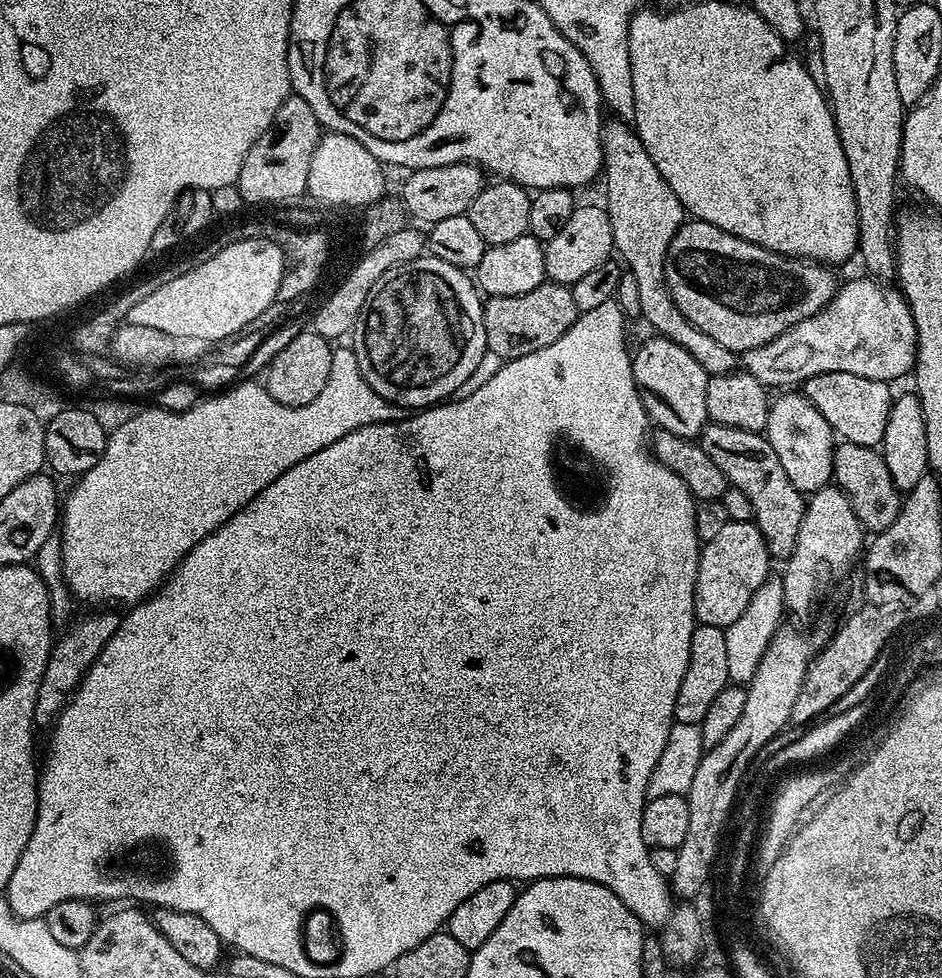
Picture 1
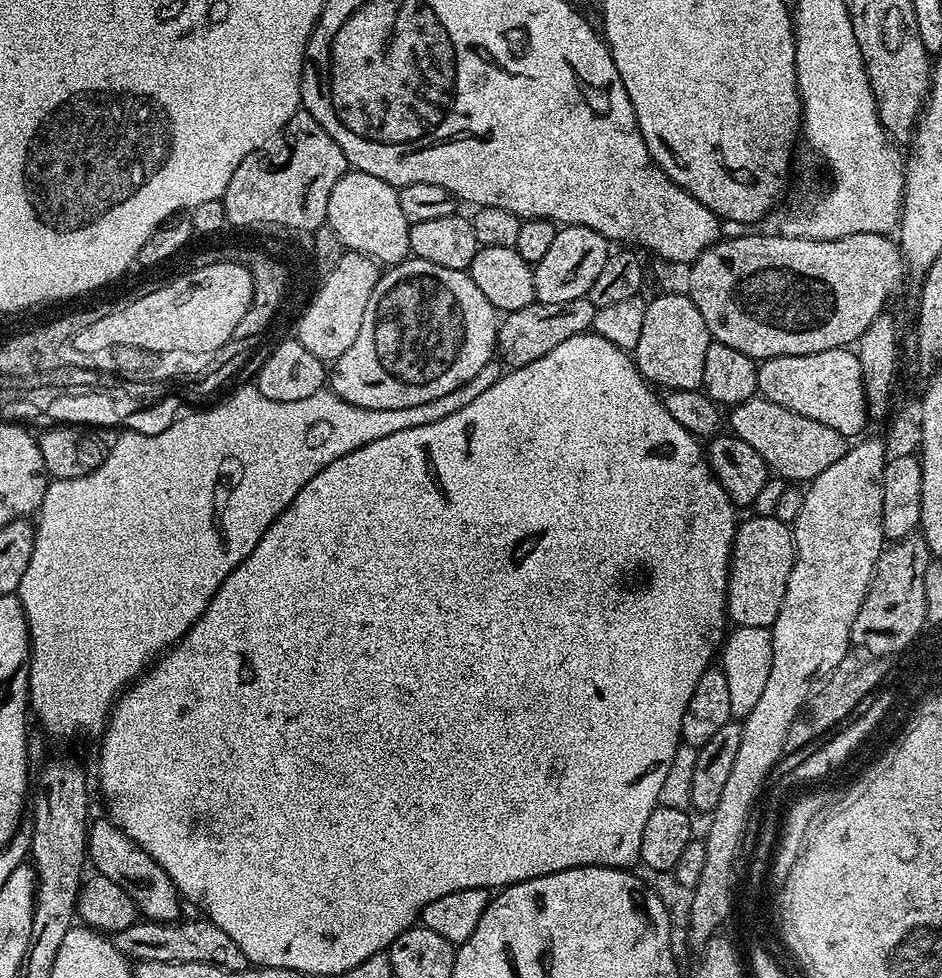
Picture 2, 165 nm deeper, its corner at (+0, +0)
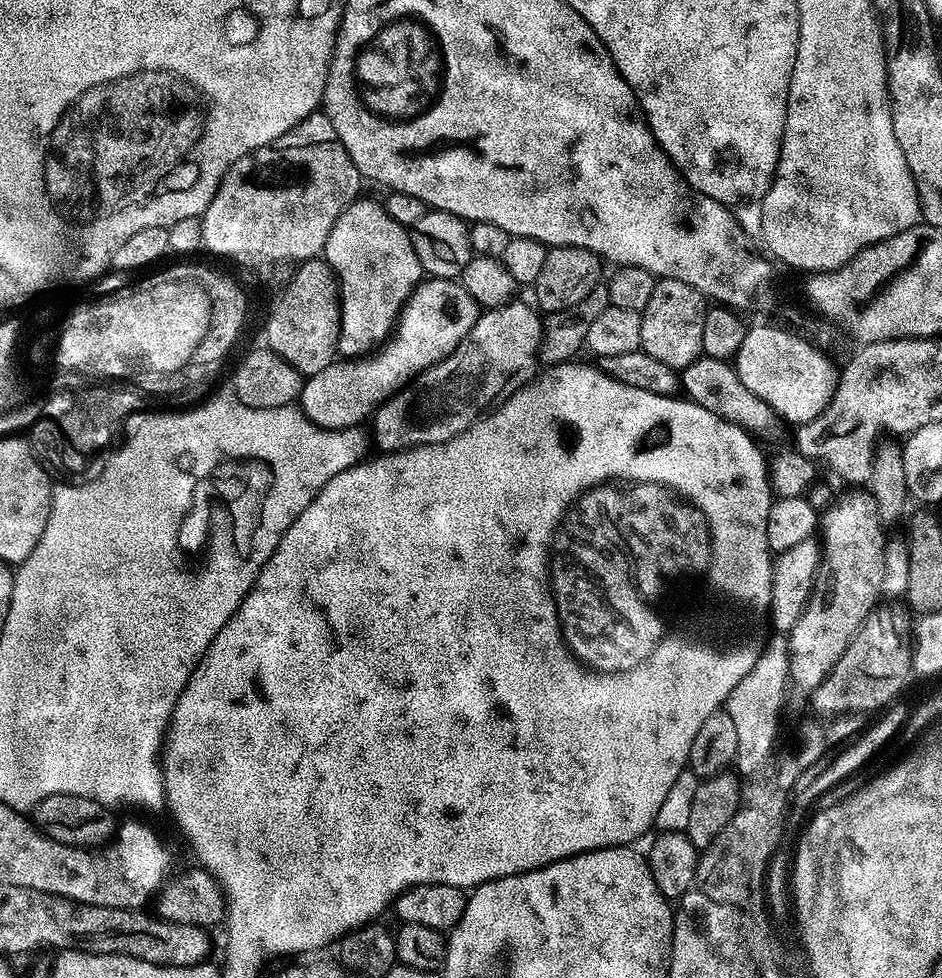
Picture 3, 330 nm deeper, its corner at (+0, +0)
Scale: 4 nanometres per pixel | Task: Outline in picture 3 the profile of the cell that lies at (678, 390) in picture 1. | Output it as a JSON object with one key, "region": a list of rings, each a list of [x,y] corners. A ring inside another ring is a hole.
{"region":[[[674,278],[657,279],[654,294],[646,302],[646,310],[640,313],[642,342],[640,347],[650,358],[666,362],[666,366],[682,370],[702,355],[702,322],[706,311],[706,298],[694,286],[678,282]]]}

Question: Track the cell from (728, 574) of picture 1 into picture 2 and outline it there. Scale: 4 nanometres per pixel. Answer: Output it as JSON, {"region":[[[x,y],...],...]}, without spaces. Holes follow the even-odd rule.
{"region":[[[749,515],[749,520],[739,521],[736,537],[732,543],[732,560],[728,564],[728,591],[726,593],[726,616],[735,627],[762,626],[771,628],[782,610],[782,598],[786,598],[786,582],[790,582],[790,570],[796,561],[796,538],[793,529],[778,517]]]}

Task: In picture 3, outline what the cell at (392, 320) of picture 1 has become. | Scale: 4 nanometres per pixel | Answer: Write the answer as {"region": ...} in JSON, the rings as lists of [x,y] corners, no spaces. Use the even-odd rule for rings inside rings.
{"region":[[[428,278],[416,285],[412,295],[401,308],[390,339],[379,350],[363,358],[340,358],[336,363],[318,370],[318,374],[307,377],[300,392],[299,407],[313,422],[323,428],[354,428],[363,425],[380,405],[408,387],[427,368],[442,362],[470,334],[482,309],[470,298],[470,294],[455,279]]]}

